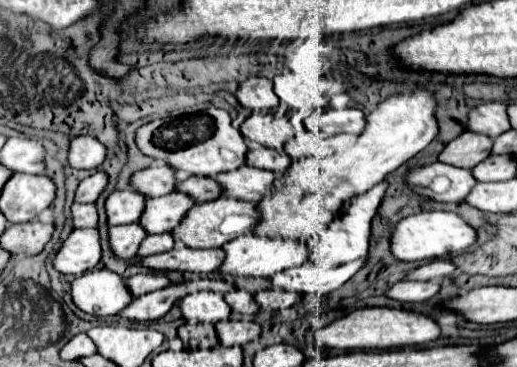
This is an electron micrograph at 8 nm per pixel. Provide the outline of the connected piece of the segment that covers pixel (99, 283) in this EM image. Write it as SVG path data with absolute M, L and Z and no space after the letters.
M93 269L77 277L71 283L71 295L81 311L97 317L117 315L135 299L123 277L107 269Z

